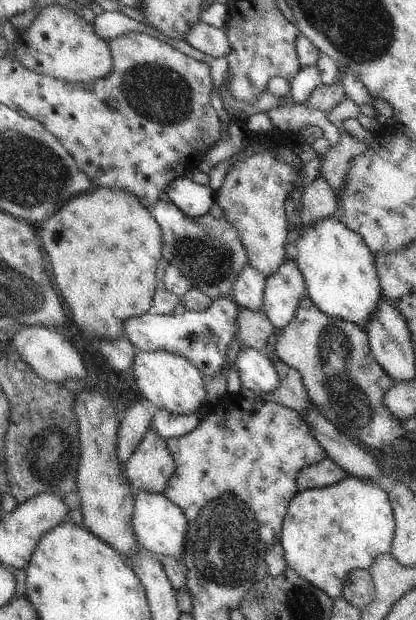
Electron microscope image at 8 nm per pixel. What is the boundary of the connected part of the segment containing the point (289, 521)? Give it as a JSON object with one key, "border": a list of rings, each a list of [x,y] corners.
{"border":[[[350,475],[327,487],[300,490],[290,501],[283,518],[279,543],[284,549],[288,566],[334,599],[343,596],[344,579],[349,572],[356,569],[368,571],[376,559],[391,552],[395,516],[388,493],[378,483],[374,479],[359,479]]]}

